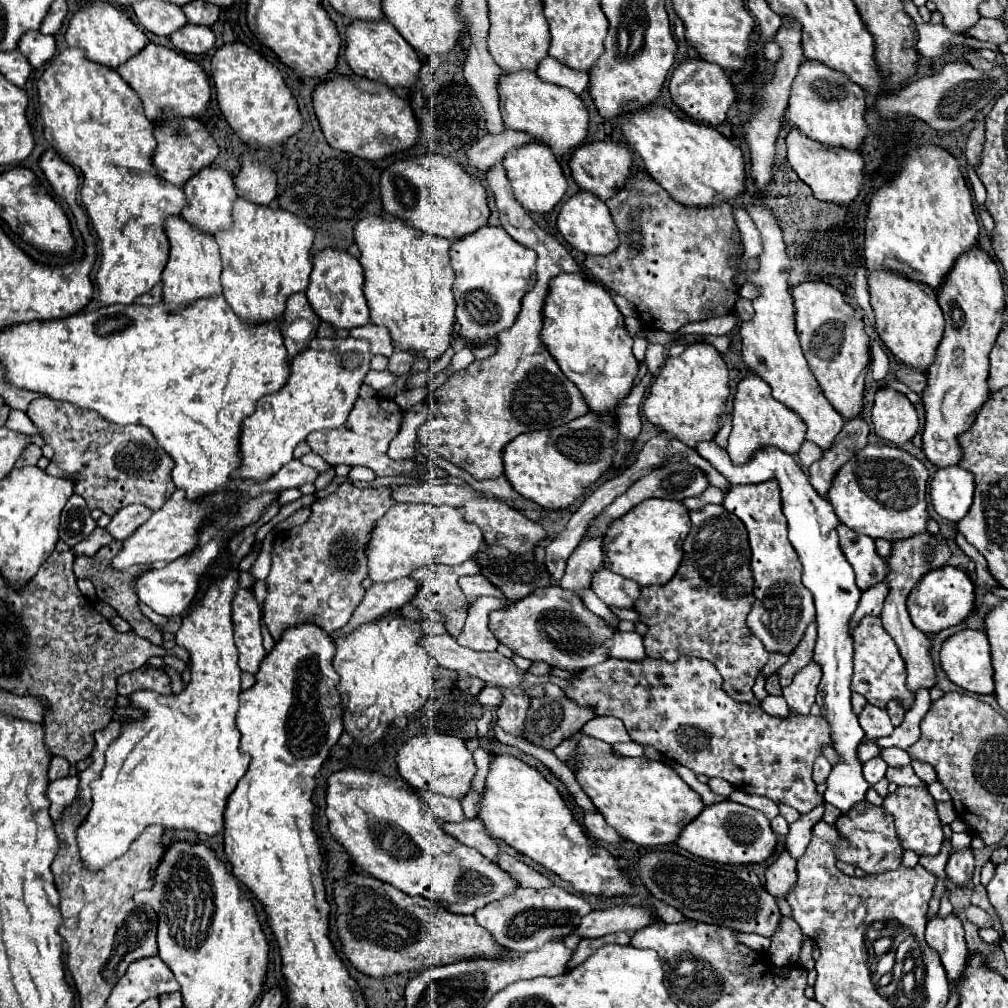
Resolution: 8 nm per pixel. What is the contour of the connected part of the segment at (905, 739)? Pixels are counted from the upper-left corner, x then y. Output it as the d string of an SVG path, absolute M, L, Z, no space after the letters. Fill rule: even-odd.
M919 690L919 694L915 694L915 702L911 704L911 708L905 714L905 720L899 728L893 730L891 736L875 740L875 744L879 748L891 748L897 746L901 750L907 750L917 738L919 738L919 722L921 718L927 714L927 710L931 708L931 698L929 698L929 690Z

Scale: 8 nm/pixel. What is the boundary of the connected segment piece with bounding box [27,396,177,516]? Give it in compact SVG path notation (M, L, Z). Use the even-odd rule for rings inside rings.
M47 396L31 402L27 416L55 450L45 472L49 476L73 478L75 494L85 498L91 510L99 508L103 514L113 516L129 504L143 504L155 512L177 490L171 480L175 462L159 444L155 446L155 436L139 424L123 428L95 414L95 410L83 410Z

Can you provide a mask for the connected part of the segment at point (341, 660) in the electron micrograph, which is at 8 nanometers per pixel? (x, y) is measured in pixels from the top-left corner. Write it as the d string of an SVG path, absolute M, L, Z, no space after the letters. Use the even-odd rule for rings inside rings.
M403 616L393 620L375 620L361 626L351 638L339 638L335 642L337 654L333 668L339 674L339 698L347 716L347 734L361 746L377 744L391 722L397 716L409 716L417 712L433 692L433 680L427 670L429 654L421 646L415 646L415 638L423 634L415 620Z

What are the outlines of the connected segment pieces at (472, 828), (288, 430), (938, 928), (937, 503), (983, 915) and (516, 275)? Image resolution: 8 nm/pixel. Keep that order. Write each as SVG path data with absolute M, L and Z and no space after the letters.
M477 818L475 820L463 820L461 824L443 824L443 830L447 834L451 834L453 838L457 838L461 844L471 846L471 848L479 850L483 856L493 858L493 862L497 862L497 854L501 850Z
M311 338L307 348L301 350L291 364L291 378L289 382L275 394L263 396L257 402L257 410L243 420L243 430L239 436L239 454L241 466L235 470L235 478L265 482L269 480L281 466L293 460L293 448L303 442L315 430L333 430L343 426L347 414L351 412L355 400L359 398L359 388L363 384L365 374L371 370L371 352L367 340L357 338Z
M955 914L947 918L935 916L927 924L925 938L927 938L927 944L939 954L941 964L947 972L947 980L957 982L963 974L965 958L967 958L967 944L965 944L961 920Z
M961 466L941 468L931 480L931 504L941 518L959 522L971 508L973 490L975 480L971 472Z
M969 906L969 908L965 908L965 918L967 918L969 922L977 924L979 928L991 926L991 920L989 920L987 912L985 912L985 910L981 910L981 908L977 908L977 906Z
M483 226L475 234L451 244L451 266L455 270L455 302L459 336L473 346L495 342L497 334L511 328L527 290L535 284L537 254L515 242L503 228Z

